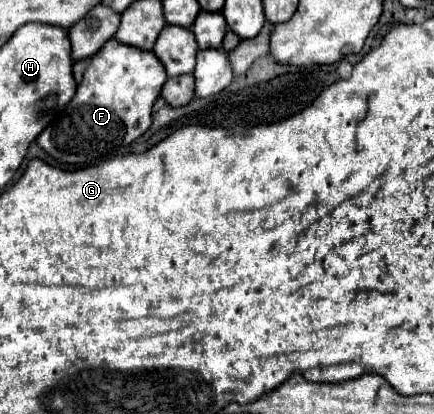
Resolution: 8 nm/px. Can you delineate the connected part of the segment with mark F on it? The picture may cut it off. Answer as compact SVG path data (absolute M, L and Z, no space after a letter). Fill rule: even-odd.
M107 41L93 57L73 65L77 93L59 117L37 137L41 149L69 165L95 165L111 157L111 151L125 147L151 127L151 111L157 101L167 71L153 51L143 51L121 41Z

